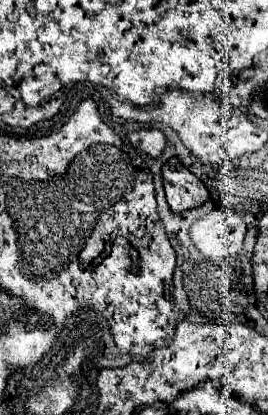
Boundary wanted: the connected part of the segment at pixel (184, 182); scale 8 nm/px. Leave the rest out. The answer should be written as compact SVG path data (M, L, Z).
M177 158L165 162L163 184L169 208L173 212L197 208L209 200L209 190L203 186L203 182L187 168L183 168Z

